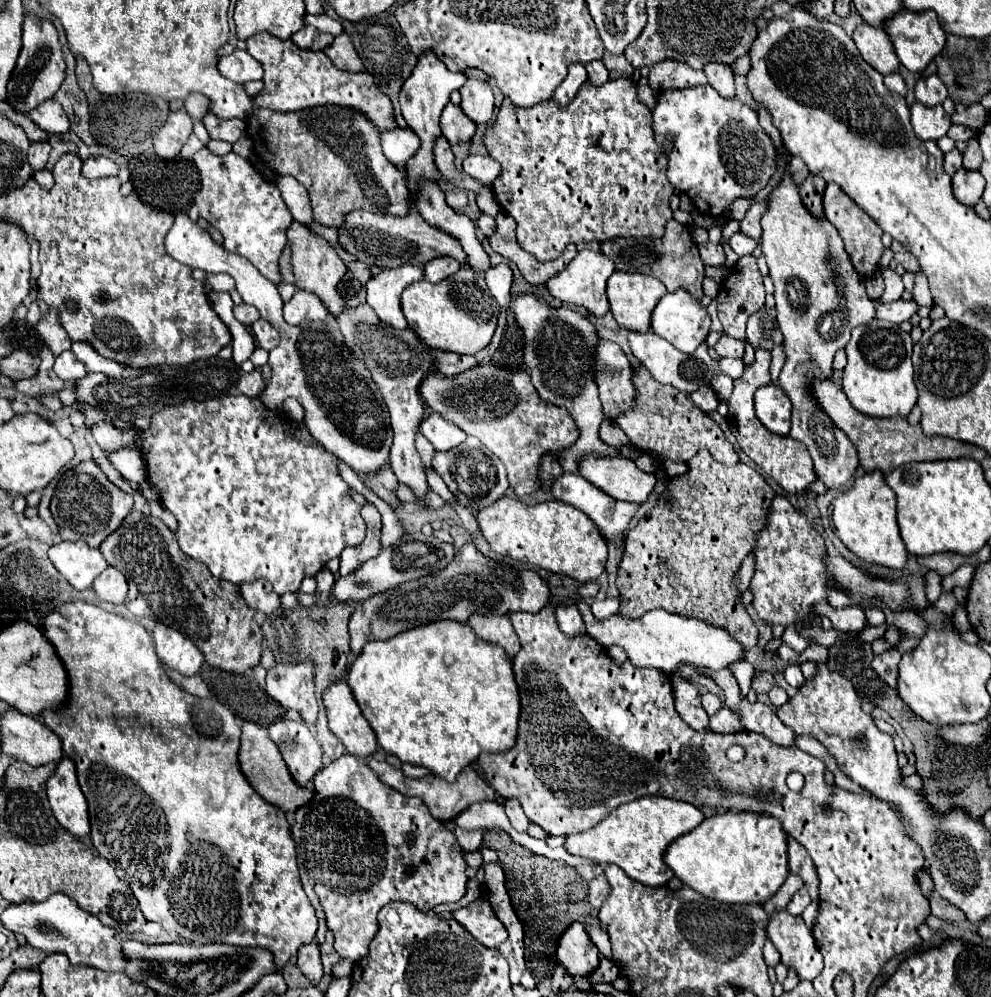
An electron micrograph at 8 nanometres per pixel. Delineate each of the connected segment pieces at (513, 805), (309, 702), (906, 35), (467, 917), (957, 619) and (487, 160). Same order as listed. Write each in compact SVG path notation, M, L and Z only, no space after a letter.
M508 799L508 801L504 803L504 807L506 807L506 815L508 815L512 827L514 827L516 831L526 831L528 825L530 825L530 821L528 821L528 817L524 815L522 805L520 805L516 799Z
M304 661L300 665L276 665L266 677L266 693L282 707L296 709L306 725L314 725L318 717L312 675L312 661Z
M900 11L886 23L884 29L892 37L900 63L914 73L924 71L946 43L946 33L934 11Z
M474 901L460 907L452 915L472 937L490 949L496 949L508 937L504 925L496 919L496 915L492 915L492 907L488 907L484 901Z
M960 605L953 613L953 624L956 626L956 628L959 631L968 631L972 629L972 625L970 624L970 621L967 616L967 612L965 608Z
M470 155L464 159L464 171L480 183L490 185L500 175L500 163L496 163L490 155Z

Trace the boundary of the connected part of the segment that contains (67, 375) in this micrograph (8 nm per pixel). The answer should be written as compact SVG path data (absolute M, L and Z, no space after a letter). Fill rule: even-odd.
M64 351L62 355L56 357L54 371L56 371L56 375L58 375L62 381L66 381L66 383L72 383L72 381L76 381L76 379L80 379L80 377L86 375L84 363L80 363L80 361L72 355L72 351Z

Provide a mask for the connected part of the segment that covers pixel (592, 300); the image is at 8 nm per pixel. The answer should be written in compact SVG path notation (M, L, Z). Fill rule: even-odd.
M582 249L578 251L578 255L572 259L572 263L568 263L568 267L564 271L560 271L558 275L554 275L552 279L548 279L548 289L550 293L560 299L562 303L572 303L572 305L580 305L584 307L588 313L602 317L610 305L608 305L608 297L606 297L606 281L608 277L614 273L614 263L612 259L608 259L602 251L590 251L590 249Z

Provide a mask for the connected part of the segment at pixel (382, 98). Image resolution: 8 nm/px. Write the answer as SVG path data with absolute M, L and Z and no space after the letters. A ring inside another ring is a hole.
M256 33L246 41L248 53L264 67L264 91L254 97L256 107L272 111L302 111L318 105L340 105L362 113L378 131L394 129L392 101L384 95L370 73L348 73L338 69L324 51L304 51L292 39L278 39L270 33Z

